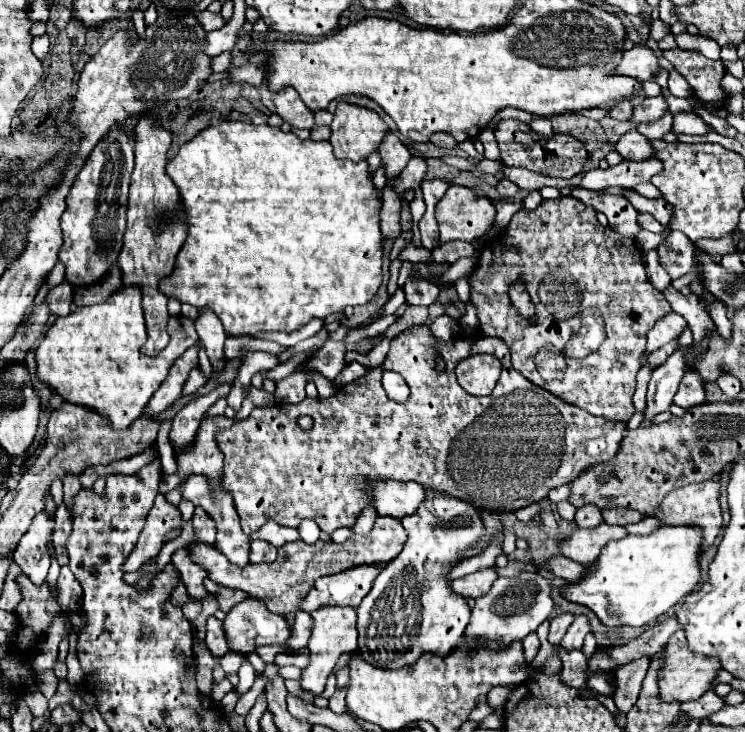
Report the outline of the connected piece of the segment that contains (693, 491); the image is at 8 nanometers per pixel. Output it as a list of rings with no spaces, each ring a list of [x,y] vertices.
[[[706,481],[706,483],[690,483],[686,487],[670,491],[662,505],[658,505],[658,513],[654,517],[664,525],[698,525],[702,529],[702,551],[706,551],[722,529],[722,515],[720,515],[720,483]]]

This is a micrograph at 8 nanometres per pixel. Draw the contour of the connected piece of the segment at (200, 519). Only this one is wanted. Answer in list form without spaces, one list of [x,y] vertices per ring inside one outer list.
[[[196,509],[194,517],[192,517],[192,525],[194,525],[194,533],[196,537],[206,543],[206,545],[214,545],[214,519],[204,511],[204,509]]]

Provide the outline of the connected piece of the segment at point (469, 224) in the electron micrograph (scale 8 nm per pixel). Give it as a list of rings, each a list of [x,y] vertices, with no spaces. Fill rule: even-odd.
[[[452,185],[438,201],[440,241],[474,241],[482,237],[482,227],[494,221],[496,209],[490,199],[476,197],[472,189]]]

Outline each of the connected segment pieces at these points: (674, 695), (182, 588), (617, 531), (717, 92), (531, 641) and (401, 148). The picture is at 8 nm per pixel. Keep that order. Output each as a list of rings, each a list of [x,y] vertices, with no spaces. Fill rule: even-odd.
[[[676,631],[666,647],[664,647],[664,655],[662,655],[662,663],[658,669],[658,695],[662,701],[666,703],[682,703],[682,701],[692,701],[692,699],[700,699],[710,687],[712,681],[716,677],[716,673],[720,671],[720,663],[712,657],[696,657],[688,645],[686,645],[686,637],[682,631]]]
[[[180,577],[178,587],[176,587],[176,591],[174,591],[174,605],[184,605],[184,603],[188,603],[188,601],[200,601],[200,599],[194,599],[194,597],[190,597],[190,595],[188,595],[186,585],[184,585],[182,577]]]
[[[598,525],[594,529],[576,529],[570,537],[566,537],[562,543],[560,543],[560,555],[584,565],[584,567],[590,567],[602,547],[610,541],[618,541],[622,537],[626,537],[626,529],[624,527],[616,527],[616,525]]]
[[[678,47],[664,51],[664,57],[692,85],[696,99],[700,99],[716,109],[726,105],[728,95],[720,85],[720,79],[724,77],[726,71],[724,71],[724,63],[720,59],[712,61],[698,51],[684,51]]]
[[[530,633],[530,637],[526,637],[522,641],[522,649],[524,649],[524,663],[530,665],[534,661],[534,657],[536,657],[538,649],[540,649],[540,641],[538,641],[536,633]]]
[[[388,133],[386,139],[382,141],[380,157],[382,157],[382,167],[384,167],[386,179],[396,177],[410,161],[410,153],[408,153],[406,145],[394,133]]]

